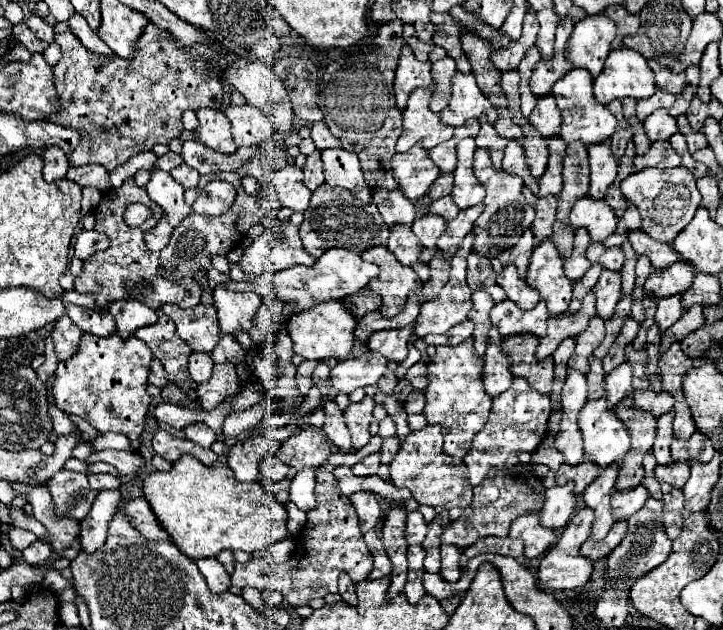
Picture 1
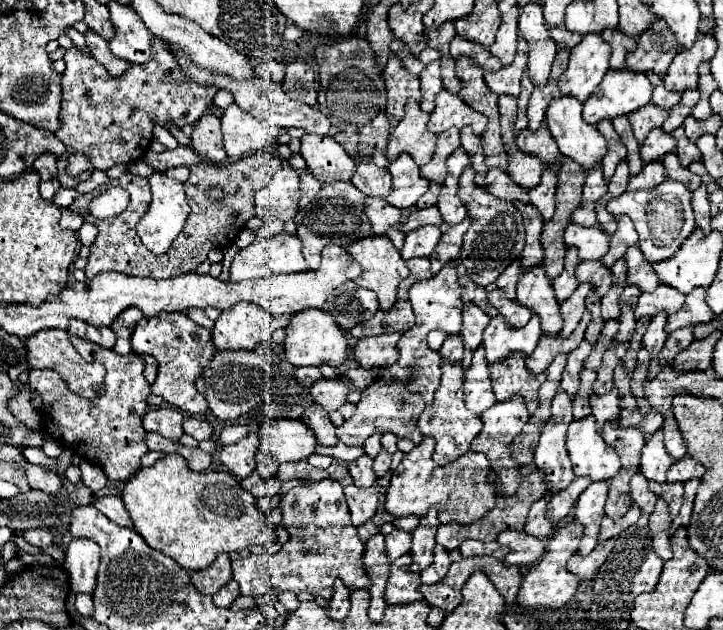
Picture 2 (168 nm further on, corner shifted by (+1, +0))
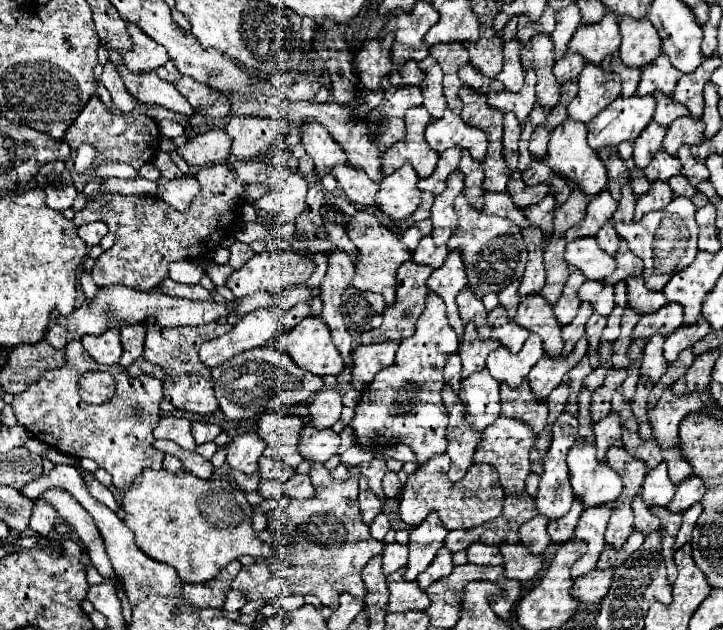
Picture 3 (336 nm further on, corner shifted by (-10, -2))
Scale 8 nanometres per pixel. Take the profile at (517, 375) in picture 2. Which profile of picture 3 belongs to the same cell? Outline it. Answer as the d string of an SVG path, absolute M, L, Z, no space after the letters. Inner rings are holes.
M525 380L515 390L507 384L501 384L501 416L527 422L533 428L535 436L539 436L547 426L547 404L535 400Z

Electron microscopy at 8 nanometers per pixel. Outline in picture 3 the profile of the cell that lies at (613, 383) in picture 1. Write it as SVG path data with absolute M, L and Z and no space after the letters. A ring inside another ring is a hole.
M611 412L601 422L593 424L593 432L595 432L595 448L597 448L599 462L605 460L607 450L611 446L617 446L617 448L623 446L623 442L621 442L621 422L619 422L619 416L615 412Z

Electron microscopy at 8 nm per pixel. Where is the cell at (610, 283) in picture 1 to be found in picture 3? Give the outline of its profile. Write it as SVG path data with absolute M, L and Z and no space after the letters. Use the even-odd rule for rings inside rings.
M593 314L593 316L589 318L587 326L585 326L587 342L589 342L589 352L587 352L587 356L589 356L589 362L591 362L593 368L599 366L599 352L597 352L597 350L599 350L599 338L601 338L601 332L603 332L605 324L607 324L607 320L605 320L603 316Z

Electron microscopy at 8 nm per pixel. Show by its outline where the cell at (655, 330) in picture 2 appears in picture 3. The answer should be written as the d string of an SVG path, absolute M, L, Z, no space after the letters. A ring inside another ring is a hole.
M663 336L653 338L643 350L643 362L641 362L641 376L647 378L651 384L657 384L659 378L667 370L667 362L663 360Z

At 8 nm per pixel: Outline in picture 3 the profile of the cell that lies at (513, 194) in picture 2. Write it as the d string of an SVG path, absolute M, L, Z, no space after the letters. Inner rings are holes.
M487 192L483 198L485 198L485 204L483 204L483 212L485 212L485 214L509 218L509 220L515 222L519 228L529 226L523 210L519 210L519 208L511 202L511 196L509 196L507 192L501 192L501 194L491 194L491 192Z

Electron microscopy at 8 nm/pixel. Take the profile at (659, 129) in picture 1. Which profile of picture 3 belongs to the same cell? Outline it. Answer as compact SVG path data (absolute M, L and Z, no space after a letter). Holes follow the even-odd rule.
M659 150L645 168L645 178L649 182L657 182L657 180L667 182L671 176L677 174L681 174L681 162L677 156L669 156L665 150Z

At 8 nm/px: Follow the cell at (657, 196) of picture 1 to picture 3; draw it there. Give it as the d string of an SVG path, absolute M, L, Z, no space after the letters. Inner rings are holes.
M673 198L667 208L659 212L649 212L641 222L617 224L615 230L619 238L627 240L631 252L643 260L643 280L647 290L663 290L663 286L685 266L689 266L697 256L697 224L695 206L689 198Z

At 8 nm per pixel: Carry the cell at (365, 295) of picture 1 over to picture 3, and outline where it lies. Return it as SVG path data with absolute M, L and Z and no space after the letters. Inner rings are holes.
M347 288L341 294L341 314L347 322L347 328L363 332L377 328L383 322L385 300L375 292L359 292L355 288Z

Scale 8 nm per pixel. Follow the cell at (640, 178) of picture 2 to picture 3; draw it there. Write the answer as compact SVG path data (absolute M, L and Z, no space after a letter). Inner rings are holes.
M653 182L649 192L643 194L637 200L637 208L635 208L635 220L643 218L643 214L651 212L651 210L663 210L663 206L667 206L667 202L671 202L673 194L667 182Z

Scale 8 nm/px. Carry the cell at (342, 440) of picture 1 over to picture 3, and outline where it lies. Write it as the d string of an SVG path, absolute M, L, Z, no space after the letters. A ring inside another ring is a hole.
M307 426L299 440L299 454L311 464L323 464L337 454L339 444L341 438L333 430L315 430L313 426Z

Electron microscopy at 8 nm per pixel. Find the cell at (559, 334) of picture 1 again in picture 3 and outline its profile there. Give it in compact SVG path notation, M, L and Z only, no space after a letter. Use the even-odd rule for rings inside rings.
M583 336L583 338L575 344L573 352L571 352L565 360L559 362L559 360L553 360L553 358L543 356L543 358L531 368L531 372L527 374L527 382L529 382L531 390L535 392L535 400L545 402L547 396L551 394L551 390L555 390L555 388L563 382L563 376L565 376L573 366L577 366L579 360L581 360L585 354L587 354L587 338Z

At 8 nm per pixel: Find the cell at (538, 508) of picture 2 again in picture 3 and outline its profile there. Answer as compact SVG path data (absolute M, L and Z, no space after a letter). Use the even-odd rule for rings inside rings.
M535 516L523 526L519 526L519 542L529 548L531 554L543 554L545 548L551 544L547 534L549 520L543 516Z

